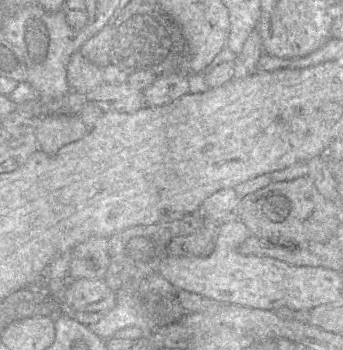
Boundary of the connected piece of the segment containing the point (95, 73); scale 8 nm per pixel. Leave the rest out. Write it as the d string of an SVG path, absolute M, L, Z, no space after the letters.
M78 51L67 65L70 91L87 94L104 83L101 68L86 60Z

